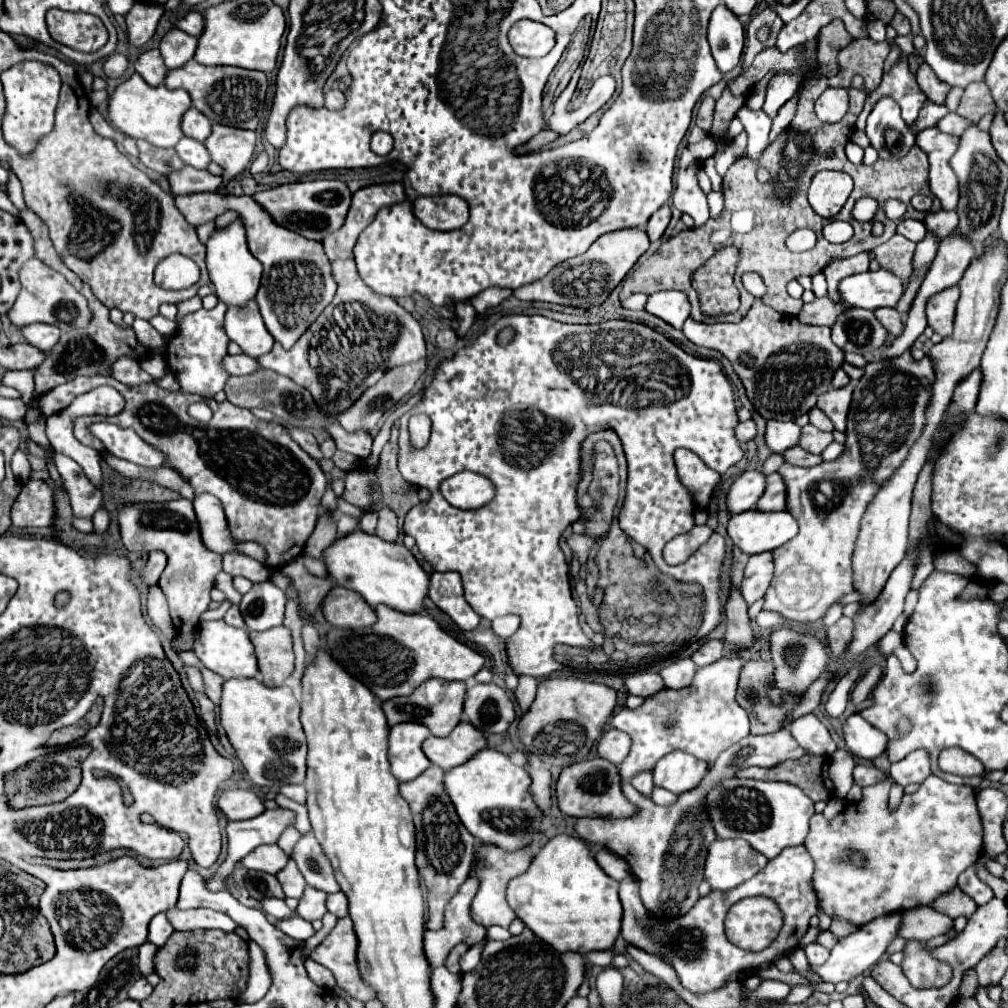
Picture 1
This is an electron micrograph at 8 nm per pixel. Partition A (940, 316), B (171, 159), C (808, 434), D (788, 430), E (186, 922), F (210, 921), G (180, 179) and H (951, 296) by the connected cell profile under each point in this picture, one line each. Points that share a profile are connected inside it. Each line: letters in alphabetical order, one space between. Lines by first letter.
A H
B
C
D
E F
G

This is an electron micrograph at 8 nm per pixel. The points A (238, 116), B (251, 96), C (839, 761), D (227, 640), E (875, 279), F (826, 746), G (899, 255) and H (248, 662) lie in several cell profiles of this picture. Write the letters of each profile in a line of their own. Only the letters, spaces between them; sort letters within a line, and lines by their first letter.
A B
C
D H
E
F
G

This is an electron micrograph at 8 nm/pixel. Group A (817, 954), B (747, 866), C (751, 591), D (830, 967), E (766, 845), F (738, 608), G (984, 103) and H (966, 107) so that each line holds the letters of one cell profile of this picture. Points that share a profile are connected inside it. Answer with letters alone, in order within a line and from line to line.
A
B
C
D
E
F
G H

